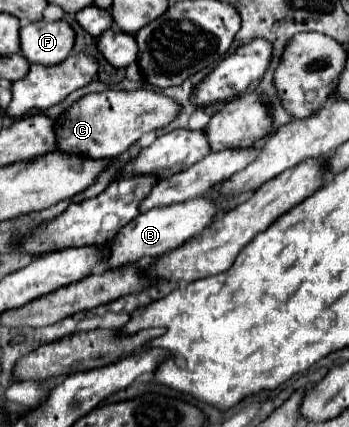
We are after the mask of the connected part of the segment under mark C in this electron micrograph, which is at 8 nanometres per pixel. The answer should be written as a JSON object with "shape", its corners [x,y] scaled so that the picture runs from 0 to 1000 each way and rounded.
{"shape":[[[304,208],[292,218],[258,218],[218,237],[166,283],[160,326],[166,349],[189,358],[229,358],[264,372],[321,372],[355,358],[413,311],[476,297],[516,265],[516,241],[430,213],[430,208]]]}

